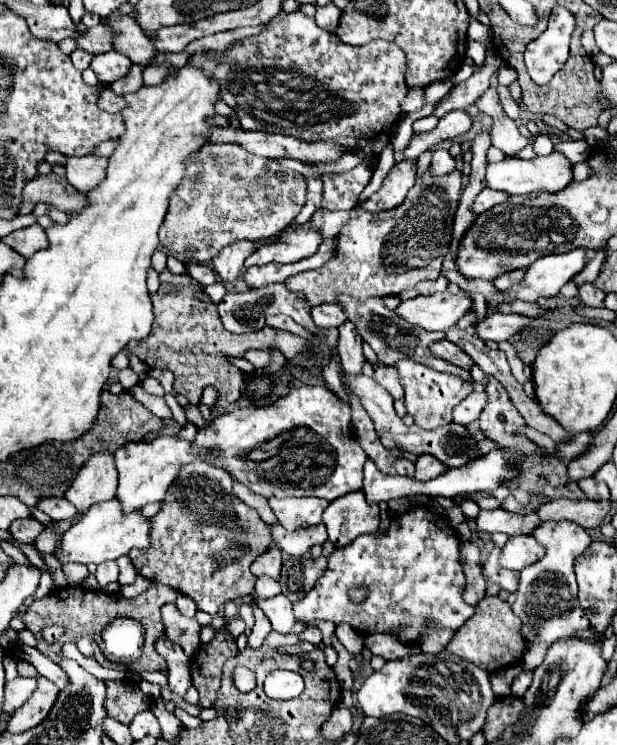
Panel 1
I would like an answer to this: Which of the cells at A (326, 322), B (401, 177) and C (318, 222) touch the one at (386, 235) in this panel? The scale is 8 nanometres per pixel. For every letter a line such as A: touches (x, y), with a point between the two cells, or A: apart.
A: touches (323, 303)
B: touches (390, 208)
C: touches (343, 225)

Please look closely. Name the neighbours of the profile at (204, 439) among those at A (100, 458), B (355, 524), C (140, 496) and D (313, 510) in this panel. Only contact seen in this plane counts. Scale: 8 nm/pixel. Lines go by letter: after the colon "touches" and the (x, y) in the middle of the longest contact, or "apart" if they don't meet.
A: apart
B: touches (345, 494)
C: touches (196, 453)
D: touches (299, 497)

